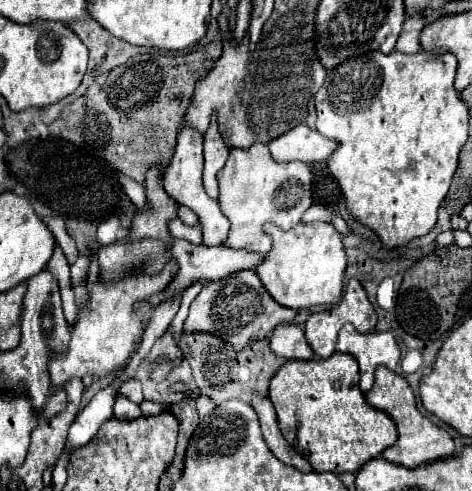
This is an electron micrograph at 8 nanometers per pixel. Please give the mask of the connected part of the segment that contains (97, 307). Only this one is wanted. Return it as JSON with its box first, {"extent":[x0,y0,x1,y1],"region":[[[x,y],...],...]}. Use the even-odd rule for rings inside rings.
{"extent":[43,256,175,418],"region":[[[79,256],[77,262],[71,266],[71,282],[75,288],[75,296],[77,296],[77,304],[79,304],[79,322],[75,326],[71,326],[71,344],[69,350],[61,356],[55,356],[49,364],[49,372],[51,372],[51,384],[53,384],[53,396],[49,398],[49,402],[43,408],[43,416],[51,418],[57,412],[61,412],[67,406],[67,396],[65,396],[65,382],[71,378],[83,378],[85,374],[91,376],[105,376],[111,370],[115,370],[117,366],[123,366],[125,360],[129,358],[129,354],[133,352],[135,342],[139,340],[139,336],[143,334],[143,328],[147,326],[145,320],[149,320],[151,316],[151,306],[149,306],[149,298],[157,292],[161,292],[173,278],[175,274],[175,262],[169,262],[165,266],[165,270],[157,276],[127,276],[123,280],[117,282],[95,282],[95,292],[91,294],[91,298],[87,298],[87,268],[89,268],[89,258]],[[135,302],[143,302],[143,308],[135,310]]]}

